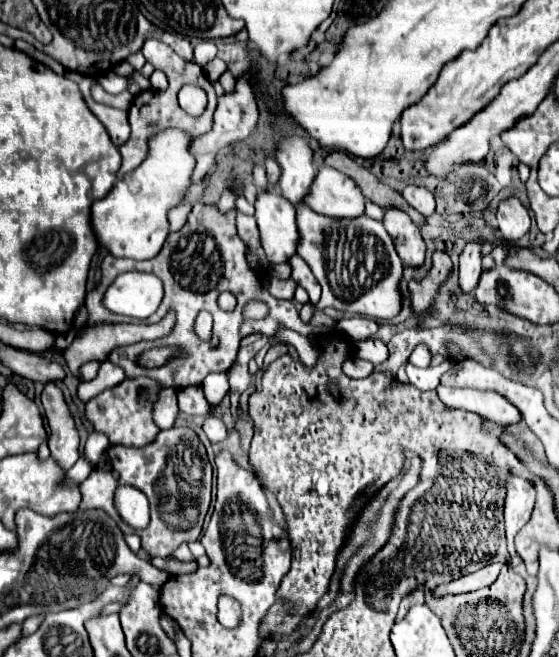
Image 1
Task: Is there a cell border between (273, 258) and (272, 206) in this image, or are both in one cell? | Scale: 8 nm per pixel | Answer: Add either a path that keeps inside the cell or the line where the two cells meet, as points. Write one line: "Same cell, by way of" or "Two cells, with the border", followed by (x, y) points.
Same cell, by way of (276, 256)

